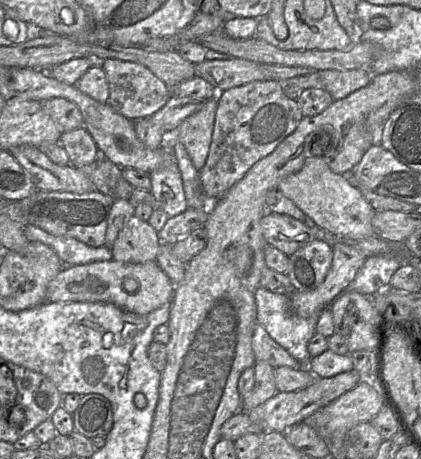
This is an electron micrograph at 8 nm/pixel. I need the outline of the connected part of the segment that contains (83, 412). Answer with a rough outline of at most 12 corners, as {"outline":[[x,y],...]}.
{"outline":[[86,394],[73,416],[74,431],[91,439],[113,426],[111,403]]}

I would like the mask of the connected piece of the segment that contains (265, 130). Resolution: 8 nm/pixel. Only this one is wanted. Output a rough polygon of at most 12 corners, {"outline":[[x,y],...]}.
{"outline":[[274,80],[219,92],[199,171],[221,198],[294,132],[297,101]]}

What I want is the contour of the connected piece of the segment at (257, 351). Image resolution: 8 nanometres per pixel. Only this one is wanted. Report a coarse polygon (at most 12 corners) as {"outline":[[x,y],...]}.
{"outline":[[258,322],[253,329],[256,361],[273,368],[303,367]]}

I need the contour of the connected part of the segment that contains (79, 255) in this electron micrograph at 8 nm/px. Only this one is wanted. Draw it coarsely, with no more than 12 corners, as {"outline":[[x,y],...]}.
{"outline":[[31,224],[30,242],[50,246],[68,266],[113,259],[105,245],[52,235]]}

